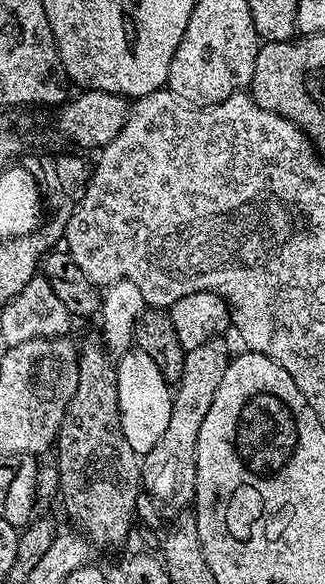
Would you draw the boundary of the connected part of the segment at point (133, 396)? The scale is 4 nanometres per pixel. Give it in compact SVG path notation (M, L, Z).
M132 348L119 357L117 372L117 400L120 404L121 427L124 438L139 456L156 446L161 433L168 428L173 391L156 362L146 352Z

